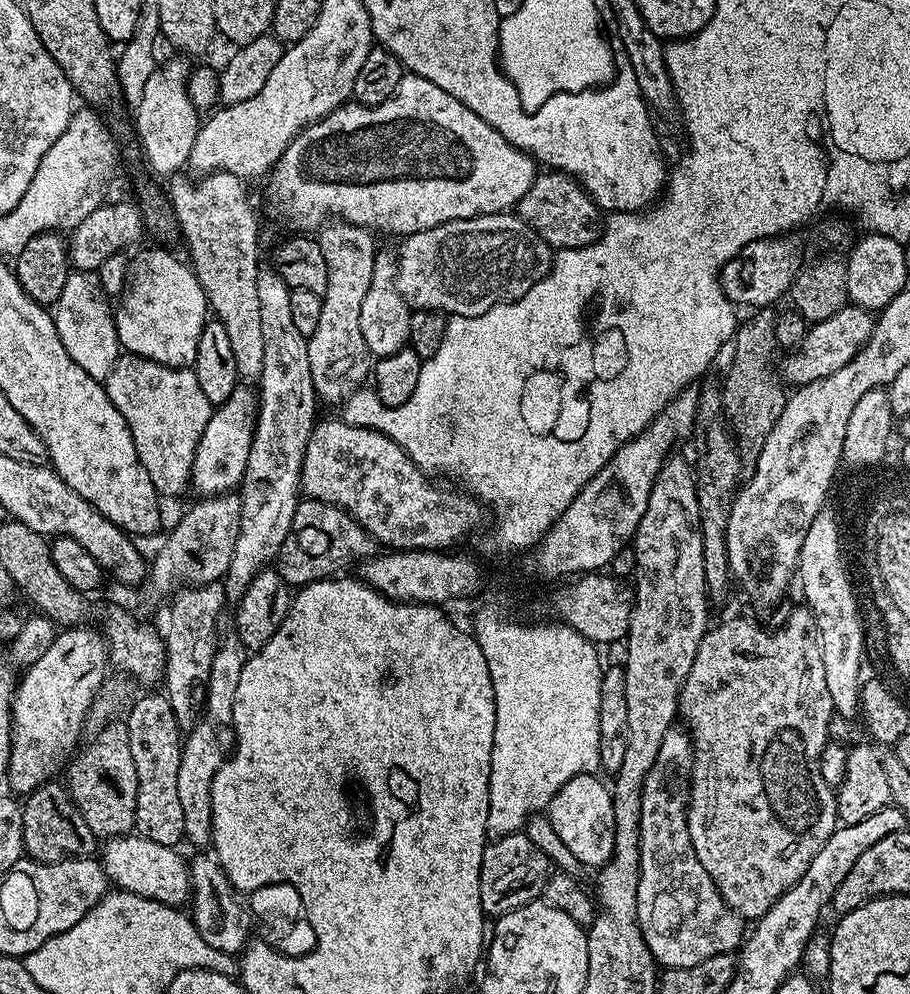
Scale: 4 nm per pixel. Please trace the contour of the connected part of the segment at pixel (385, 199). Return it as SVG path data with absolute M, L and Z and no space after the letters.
M405 74L402 82L398 82L394 95L386 102L381 104L345 102L335 108L333 112L326 114L321 120L316 120L308 127L302 128L281 154L278 161L279 168L280 189L276 192L276 212L282 219L289 220L296 227L293 229L312 230L308 228L313 228L316 230L329 218L339 217L352 224L358 224L361 228L375 230L377 233L393 232L396 238L403 238L451 220L507 213L509 210L515 209L522 194L526 194L526 190L530 190L530 186L538 175L538 165L529 153L521 152L513 144L506 142L506 138L502 138L502 134L498 130L494 130L494 126L490 126L485 120L478 118L478 114L474 114L474 110L470 110L462 102L458 102L458 98L446 94L446 90L434 86L434 82L411 74Z

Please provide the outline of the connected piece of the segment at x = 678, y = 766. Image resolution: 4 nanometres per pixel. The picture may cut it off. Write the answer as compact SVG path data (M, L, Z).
M673 726L658 750L658 758L646 776L640 811L640 881L636 918L644 934L652 959L665 969L689 968L719 952L732 952L742 944L739 928L742 920L720 896L712 875L698 862L688 829L688 793L692 775L692 745L687 731Z

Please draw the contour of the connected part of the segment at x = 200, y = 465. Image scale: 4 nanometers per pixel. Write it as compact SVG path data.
M237 386L233 392L227 393L224 405L217 407L206 422L206 430L202 430L202 438L198 442L198 450L194 456L191 487L200 491L201 497L207 498L223 493L245 479L244 471L248 468L248 455L254 452L254 433L258 415L258 396L248 386Z

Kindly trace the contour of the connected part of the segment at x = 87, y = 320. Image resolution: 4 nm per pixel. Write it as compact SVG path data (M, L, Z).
M69 271L66 286L62 286L62 294L54 305L54 319L58 338L62 338L62 346L66 346L66 354L70 354L70 358L74 358L74 362L78 362L78 366L90 374L90 378L101 382L106 380L109 372L115 368L122 349L116 333L113 305L109 297L104 295L104 288L95 271Z

